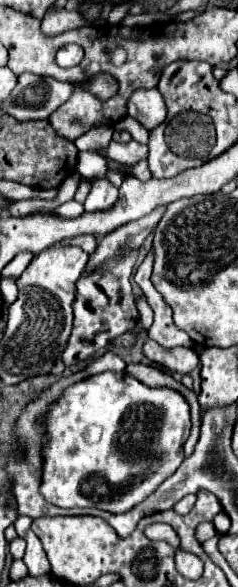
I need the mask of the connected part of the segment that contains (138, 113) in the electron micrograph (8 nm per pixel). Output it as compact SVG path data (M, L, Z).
M157 88L137 90L127 100L127 114L131 118L135 118L137 122L141 122L147 130L151 130L165 120L167 108L165 108L163 96L159 94Z

